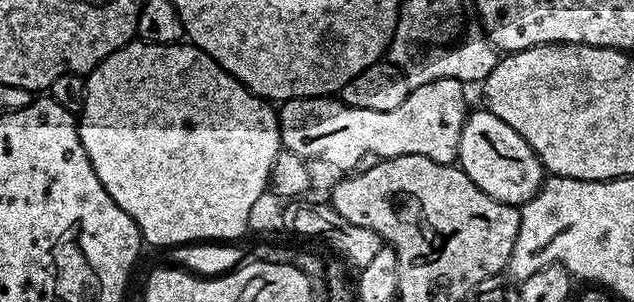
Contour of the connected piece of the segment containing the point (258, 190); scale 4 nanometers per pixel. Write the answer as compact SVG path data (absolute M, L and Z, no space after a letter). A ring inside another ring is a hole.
M136 39L118 48L109 58L105 58L93 71L86 73L85 91L83 93L83 110L78 113L79 137L81 146L85 146L85 154L89 154L89 162L93 166L101 186L109 192L113 202L133 218L139 228L140 237L153 246L174 248L179 245L192 245L198 242L235 242L243 233L239 224L252 223L251 211L255 203L268 191L271 178L271 167L281 150L279 143L279 117L276 109L262 96L256 96L250 88L246 88L236 76L230 76L209 54L202 52L190 42L178 44L147 44Z

